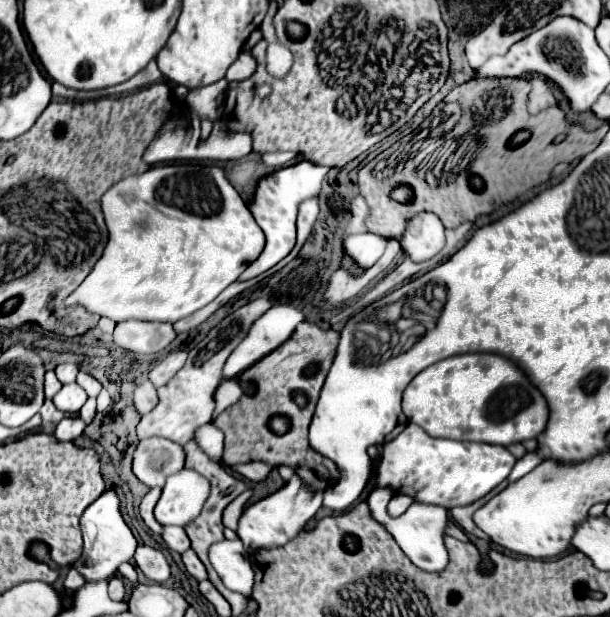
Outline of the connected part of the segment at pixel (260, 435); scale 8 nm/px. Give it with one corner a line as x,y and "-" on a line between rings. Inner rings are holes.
303,321
297,325
293,335
277,349
273,355
267,355
261,363
255,363
249,367
249,371
243,371
239,375
241,381
247,381
253,385
251,393
243,393
243,397
227,407
221,415
215,417
213,423
225,433
225,463
229,467
249,461
267,461
273,467
291,465
295,467
295,473
305,479
307,485
313,489
325,489
327,481
317,475
307,475
307,469
317,459
315,451
307,445
307,429
309,421
313,417
319,391
323,387
323,381
331,369
331,363
335,359
335,349
339,345
339,333
333,329
321,329
309,321
-
281,415
287,417
289,429
285,435
275,435
269,429
269,419

